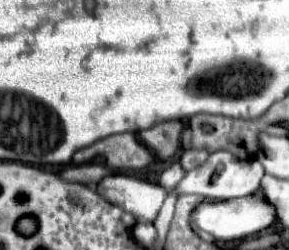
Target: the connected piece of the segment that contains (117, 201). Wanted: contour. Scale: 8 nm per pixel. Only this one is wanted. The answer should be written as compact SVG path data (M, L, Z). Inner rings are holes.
M122 173L102 177L96 191L102 195L102 199L126 213L132 213L138 223L152 223L160 213L164 199L170 195L170 191L160 183Z

